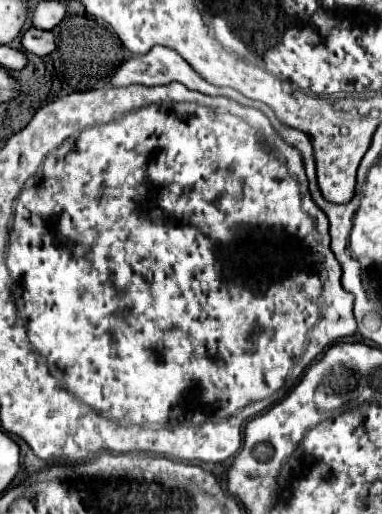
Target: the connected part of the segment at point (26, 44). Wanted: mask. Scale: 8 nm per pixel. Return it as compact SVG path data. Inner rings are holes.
M30 27L24 35L22 35L22 51L24 53L32 53L38 57L44 57L48 53L54 51L54 35L52 31L40 31Z

